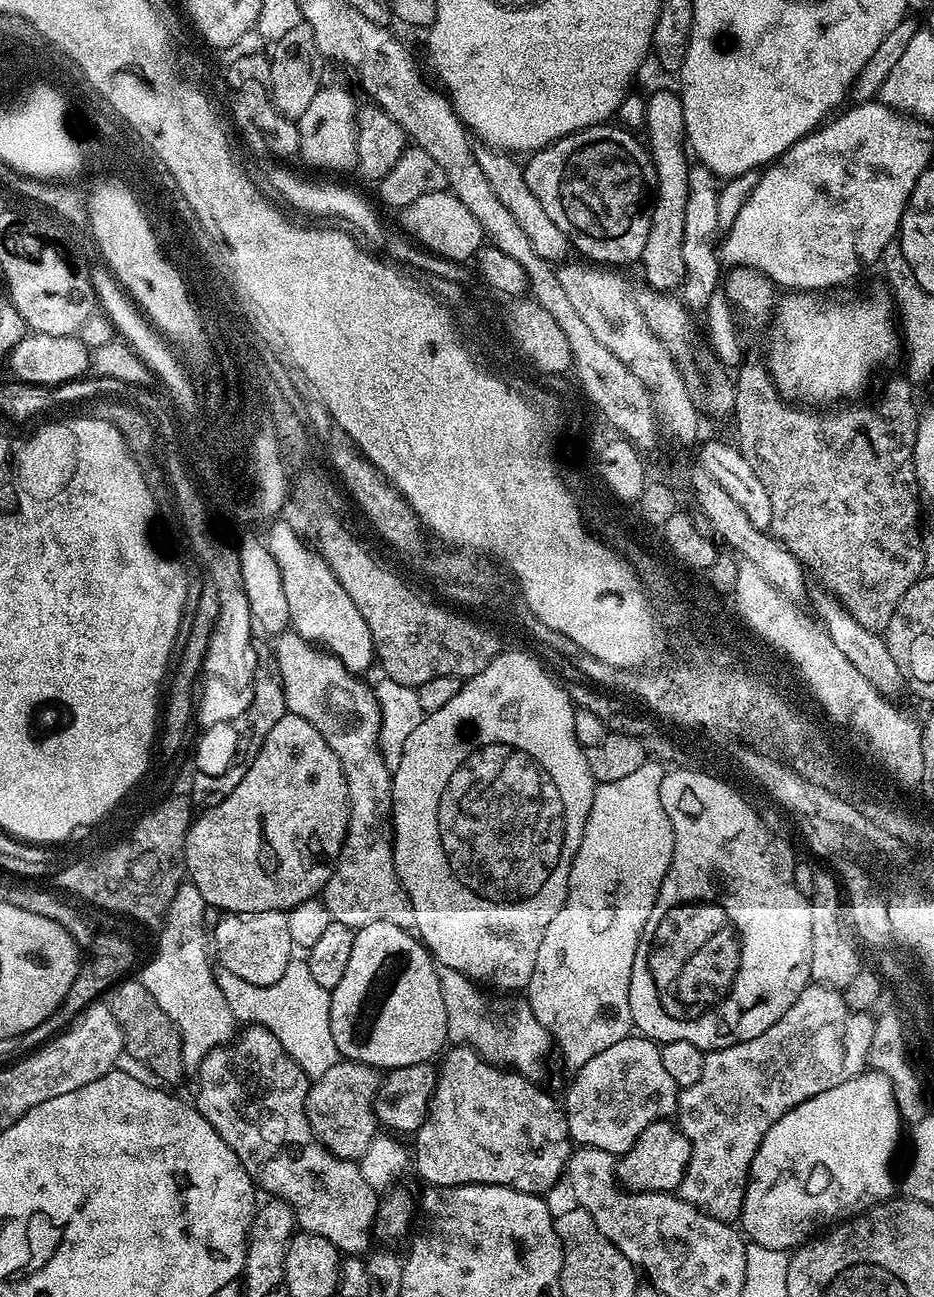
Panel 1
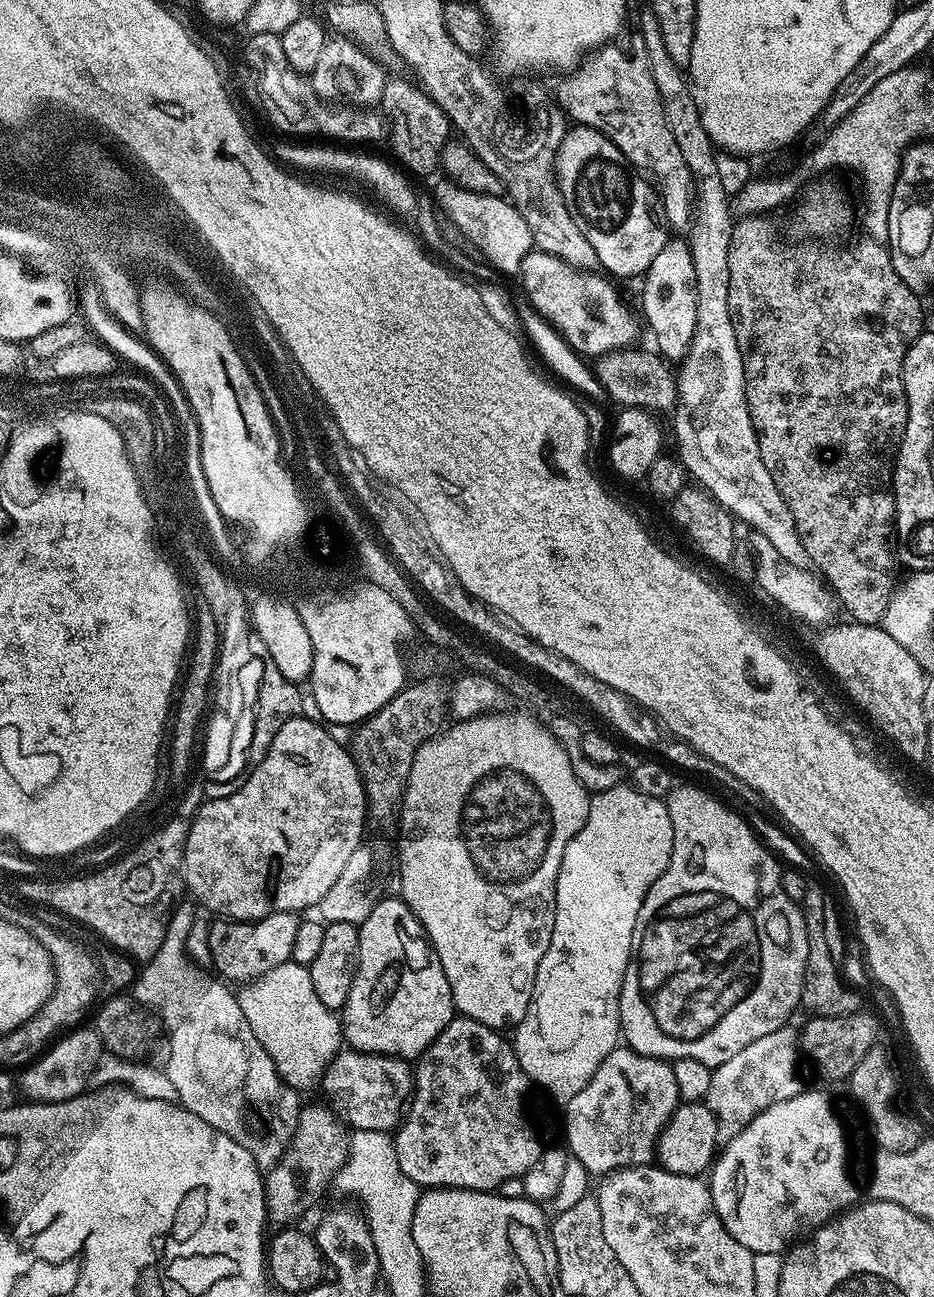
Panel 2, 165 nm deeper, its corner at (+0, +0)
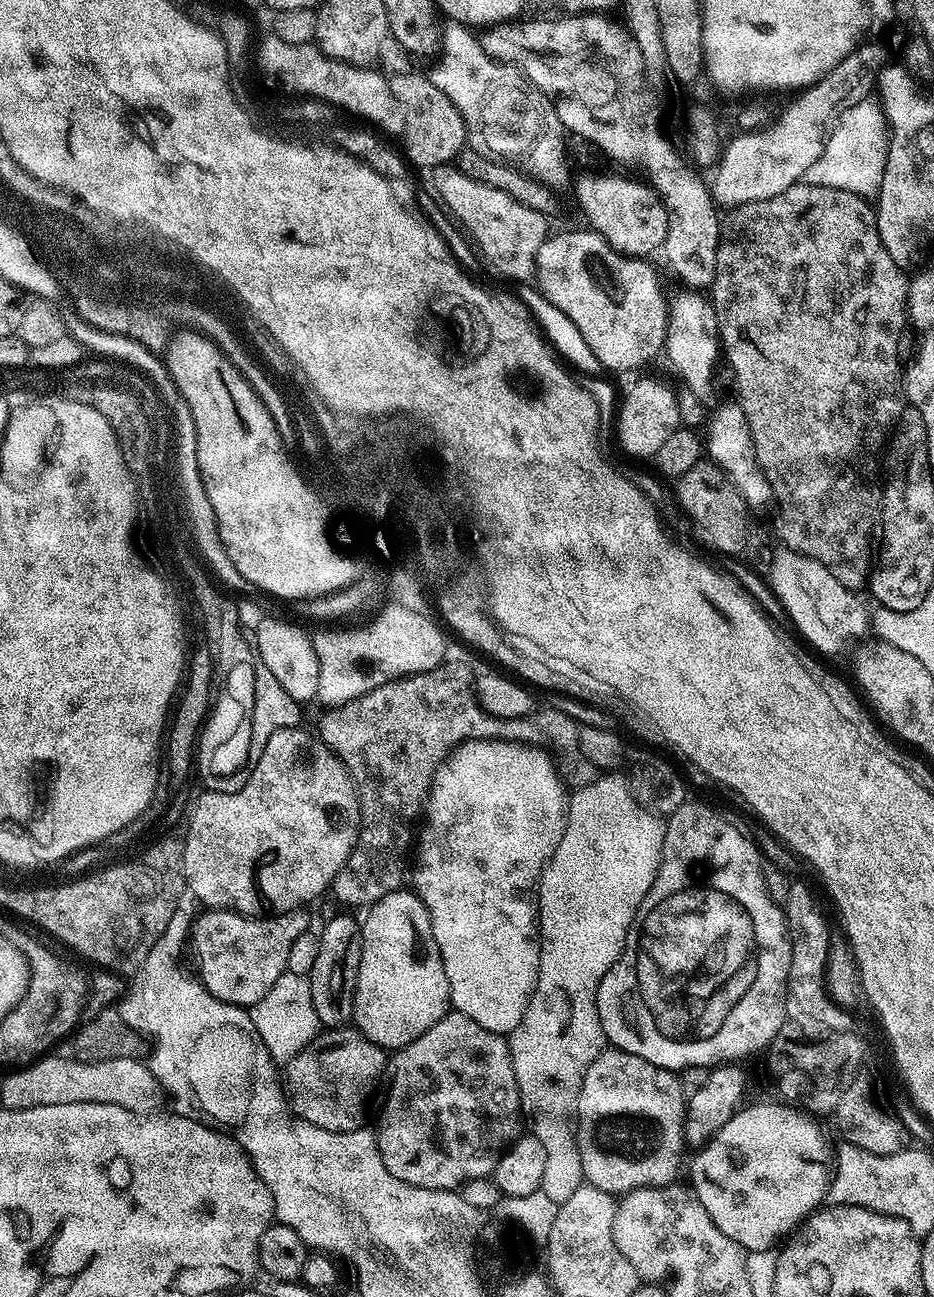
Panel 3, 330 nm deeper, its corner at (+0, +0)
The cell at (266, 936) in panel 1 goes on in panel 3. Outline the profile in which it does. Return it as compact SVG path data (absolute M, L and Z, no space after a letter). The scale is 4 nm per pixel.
M296 908L267 918L253 918L227 910L204 910L201 916L195 917L190 929L190 948L196 951L200 963L200 983L224 1003L257 1004L280 975L288 971L290 946L294 946L298 934L310 928L306 913L304 908Z

